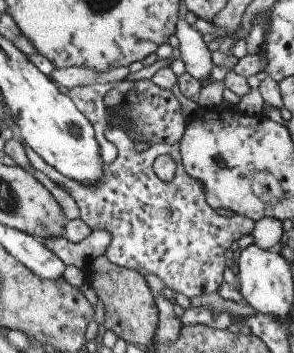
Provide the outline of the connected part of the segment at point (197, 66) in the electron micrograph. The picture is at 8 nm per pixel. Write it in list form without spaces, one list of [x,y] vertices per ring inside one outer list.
[[[178,18],[174,24],[174,36],[179,42],[175,50],[185,66],[185,72],[200,85],[201,82],[207,82],[214,66],[210,59],[210,52],[206,47],[207,38],[202,37],[193,25]]]

